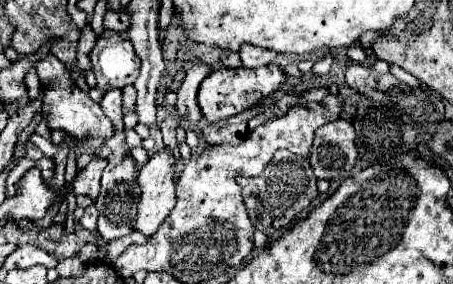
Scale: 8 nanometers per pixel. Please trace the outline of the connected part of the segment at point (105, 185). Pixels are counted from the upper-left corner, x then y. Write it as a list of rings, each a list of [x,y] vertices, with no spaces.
[[[117,132],[115,138],[105,142],[111,148],[111,154],[107,156],[107,166],[103,170],[103,178],[101,178],[101,194],[95,202],[97,210],[99,210],[99,234],[109,242],[115,238],[123,238],[125,234],[131,234],[131,222],[133,216],[137,214],[137,204],[141,200],[141,188],[137,184],[137,164],[135,160],[129,156],[129,148],[125,144],[125,134]]]

